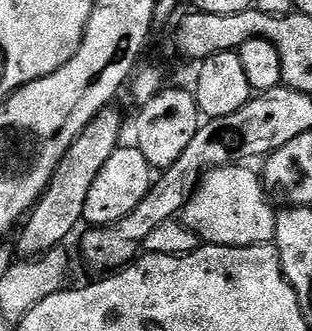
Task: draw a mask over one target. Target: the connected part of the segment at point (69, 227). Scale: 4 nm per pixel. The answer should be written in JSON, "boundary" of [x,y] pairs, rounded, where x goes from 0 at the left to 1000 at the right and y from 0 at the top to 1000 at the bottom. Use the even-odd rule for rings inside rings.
{"boundary":[[[333,326],[266,396],[228,426],[228,441],[202,462],[183,508],[170,520],[170,544],[151,562],[151,577],[125,598],[122,616],[99,631],[99,644],[80,662],[71,686],[74,710],[54,719],[54,767],[64,782],[96,785],[128,779],[135,767],[154,767],[163,755],[192,752],[202,728],[237,701],[266,659],[266,644],[285,634],[279,607],[292,589],[298,544],[333,514],[340,502],[359,498],[369,450],[381,441],[381,414],[394,405],[394,344],[372,326]]]}

